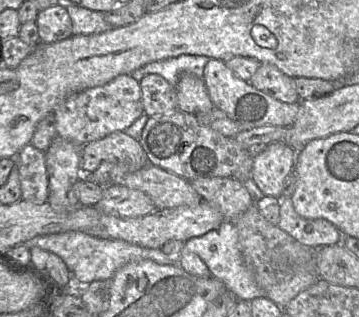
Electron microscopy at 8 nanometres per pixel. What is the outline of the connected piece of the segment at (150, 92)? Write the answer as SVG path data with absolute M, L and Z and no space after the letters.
M149 74L141 80L140 86L144 112L148 117L163 115L177 109L175 88L162 76Z

